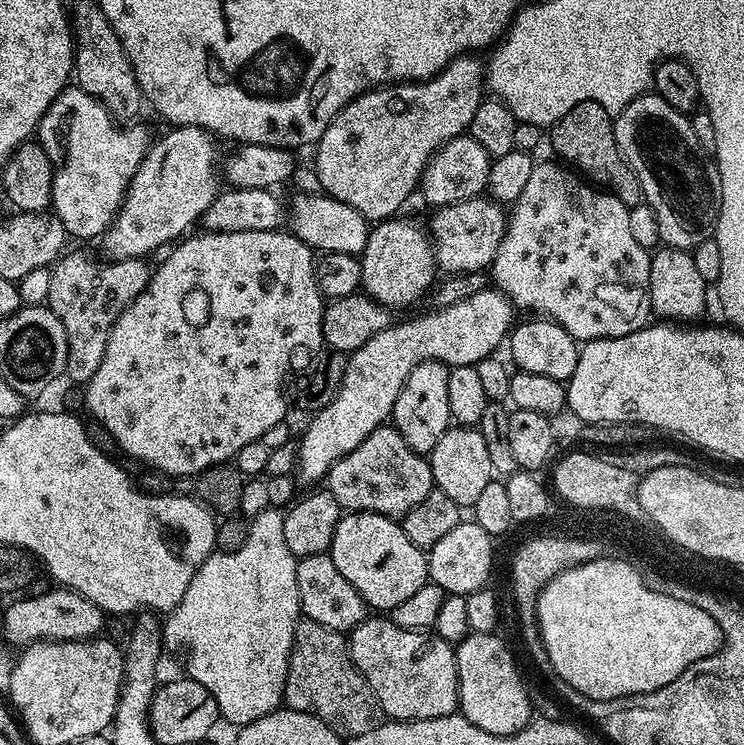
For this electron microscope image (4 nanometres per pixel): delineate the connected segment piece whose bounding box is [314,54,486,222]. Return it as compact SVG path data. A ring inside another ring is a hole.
M465 54L455 56L442 71L440 75L432 76L429 80L423 82L401 82L398 84L389 84L387 86L373 86L367 92L361 92L354 97L338 115L330 122L330 126L322 134L322 138L316 141L314 151L316 151L316 180L321 184L323 191L329 196L333 196L338 202L346 202L346 206L354 206L358 214L362 214L365 220L369 222L379 222L397 215L396 212L412 196L412 191L417 191L420 178L424 174L424 168L430 162L433 154L446 142L450 142L455 136L462 136L467 133L470 122L474 118L474 110L478 110L480 101L486 96L486 68L479 60L481 57L476 54Z

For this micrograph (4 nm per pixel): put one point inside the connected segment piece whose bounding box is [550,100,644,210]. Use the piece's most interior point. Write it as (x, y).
(584, 137)

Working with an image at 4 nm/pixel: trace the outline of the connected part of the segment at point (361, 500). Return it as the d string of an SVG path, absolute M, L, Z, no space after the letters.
M395 426L375 428L363 442L354 446L354 450L350 450L350 454L338 458L326 477L327 491L338 498L341 509L348 512L377 512L393 518L403 518L410 510L414 510L414 506L418 506L418 502L422 502L422 498L426 498L433 487L431 463L410 447Z

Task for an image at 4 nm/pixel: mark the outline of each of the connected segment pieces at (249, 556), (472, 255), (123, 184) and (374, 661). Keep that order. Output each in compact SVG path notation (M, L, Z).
M270 506L259 512L251 521L252 529L233 552L217 550L202 562L194 574L182 602L167 613L162 632L165 649L180 652L184 648L184 664L188 667L187 679L198 682L210 690L221 717L235 726L243 726L275 712L281 707L288 667L292 656L292 643L296 638L296 626L302 619L298 578L297 556L286 546L284 512Z
M483 195L472 200L459 200L453 204L437 207L432 216L430 235L436 252L439 271L444 274L484 272L498 252L498 246L508 228L505 205Z
M78 86L63 88L41 118L38 142L46 150L54 174L51 211L62 222L65 233L71 239L73 236L76 240L95 241L104 235L118 215L131 179L150 147L147 130L136 123L140 122L129 123L132 125L128 129L119 128L116 125L119 124L117 117L109 114L103 102L86 94Z
M365 618L357 628L353 628L347 642L356 668L376 695L381 713L396 722L427 722L430 718L453 715L460 707L455 647L431 631L415 632L398 626L390 618L372 619Z

